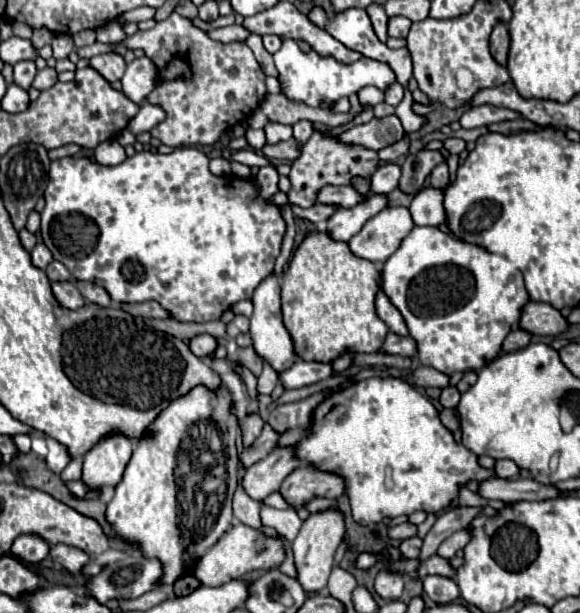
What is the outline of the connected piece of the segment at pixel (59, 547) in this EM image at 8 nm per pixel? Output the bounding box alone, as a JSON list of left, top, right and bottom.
[50,544,90,574]

